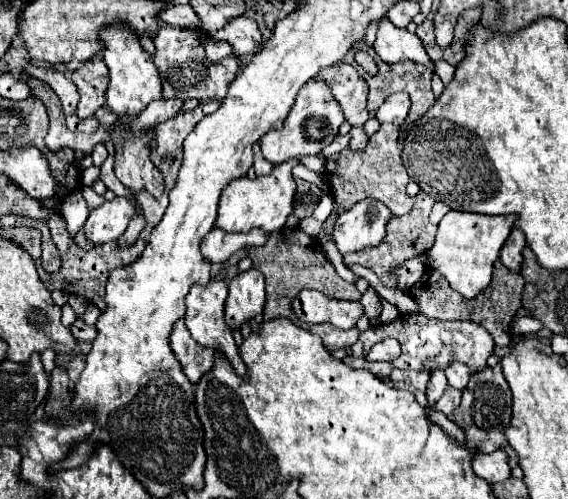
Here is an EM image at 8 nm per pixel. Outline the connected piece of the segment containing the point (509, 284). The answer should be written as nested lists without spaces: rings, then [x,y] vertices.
[[[500,260],[494,264],[494,274],[492,274],[492,282],[490,282],[490,288],[482,290],[476,298],[472,300],[466,300],[462,294],[458,294],[456,290],[452,290],[446,282],[446,278],[436,272],[434,268],[426,268],[424,276],[418,280],[418,284],[414,284],[412,288],[408,288],[408,294],[416,300],[420,312],[424,316],[432,316],[432,318],[438,318],[438,320],[472,320],[472,322],[478,322],[480,326],[484,326],[496,346],[506,346],[510,340],[512,340],[512,332],[510,332],[510,326],[512,326],[512,320],[520,308],[520,294],[522,294],[522,288],[524,288],[524,278],[520,276],[520,272],[512,272],[508,270]]]

